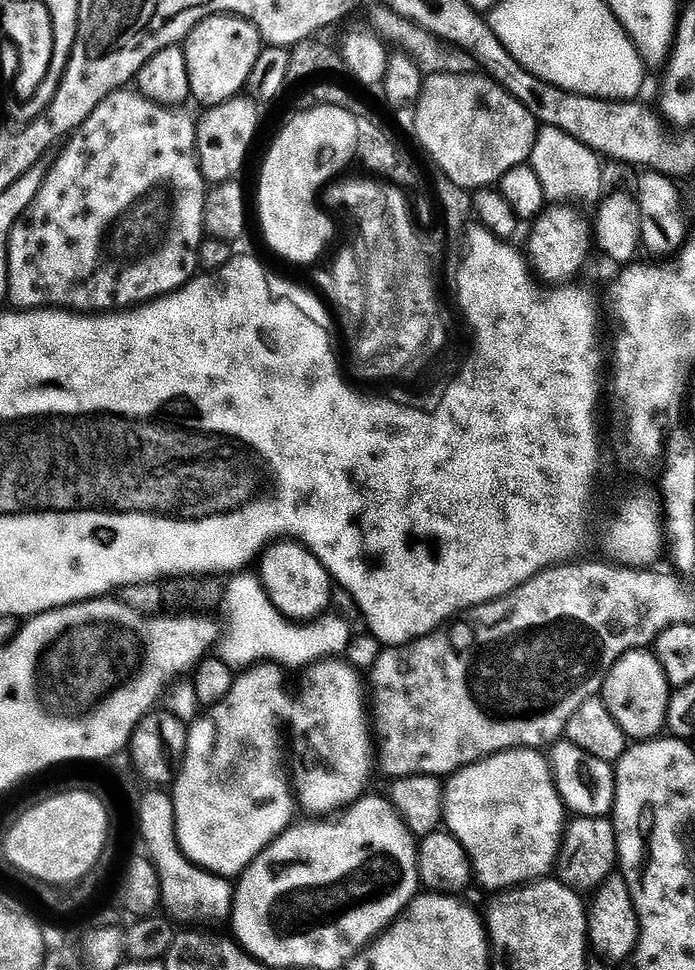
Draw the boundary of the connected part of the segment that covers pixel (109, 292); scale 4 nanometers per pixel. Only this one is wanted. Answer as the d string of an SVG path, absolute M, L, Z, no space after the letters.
M139 90L112 92L86 118L81 128L77 128L59 149L60 157L44 174L44 181L34 198L32 207L27 208L14 222L14 230L8 239L8 298L7 303L16 310L71 310L76 314L112 314L117 310L132 310L162 296L169 296L183 288L197 275L200 268L200 244L206 238L204 230L204 207L210 185L200 168L200 158L196 145L198 120L194 115L183 112L180 106L165 106L145 96Z

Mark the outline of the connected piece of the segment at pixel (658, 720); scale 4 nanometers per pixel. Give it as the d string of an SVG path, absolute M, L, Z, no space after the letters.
M648 650L627 652L608 671L602 689L602 699L606 702L610 714L614 714L614 722L622 726L622 730L632 742L651 740L665 731L668 723L669 695L668 679L655 655Z

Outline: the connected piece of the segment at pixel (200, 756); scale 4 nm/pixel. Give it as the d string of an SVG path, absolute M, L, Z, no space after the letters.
M273 662L254 664L251 668L245 668L237 675L234 686L230 686L230 694L222 698L214 707L207 709L188 728L188 749L184 755L184 763L176 774L176 779L170 788L170 795L173 800L174 814L176 815L177 842L185 855L200 868L211 872L215 876L225 878L236 878L243 873L259 856L261 856L273 842L280 837L293 823L292 815L298 812L298 804L294 799L294 784L290 779L290 768L284 761L284 736L286 740L286 724L284 728L284 716L294 712L294 696L288 693L288 680L285 669Z

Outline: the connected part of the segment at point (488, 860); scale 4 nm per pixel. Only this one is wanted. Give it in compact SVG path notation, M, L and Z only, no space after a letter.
M511 748L509 752L497 752L495 756L487 756L477 764L466 764L460 771L453 772L447 777L444 784L444 819L443 827L452 833L452 837L466 850L472 863L475 883L492 890L507 890L521 884L547 877L553 871L554 865L560 855L560 842L564 838L566 827L566 809L560 799L560 791L556 789L556 781L552 778L552 770L547 759L540 757L541 753L534 748Z

